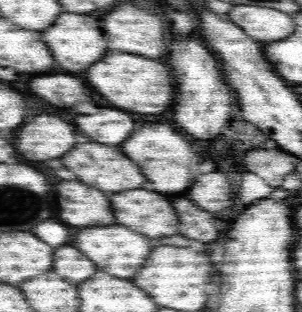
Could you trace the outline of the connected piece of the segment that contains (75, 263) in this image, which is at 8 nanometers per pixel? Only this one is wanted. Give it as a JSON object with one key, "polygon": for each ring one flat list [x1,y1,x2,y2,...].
{"polygon":[[62,245,54,253,52,271,56,271,62,279,68,279,70,283,78,285,78,283,90,279,98,271,98,267,76,247]]}

